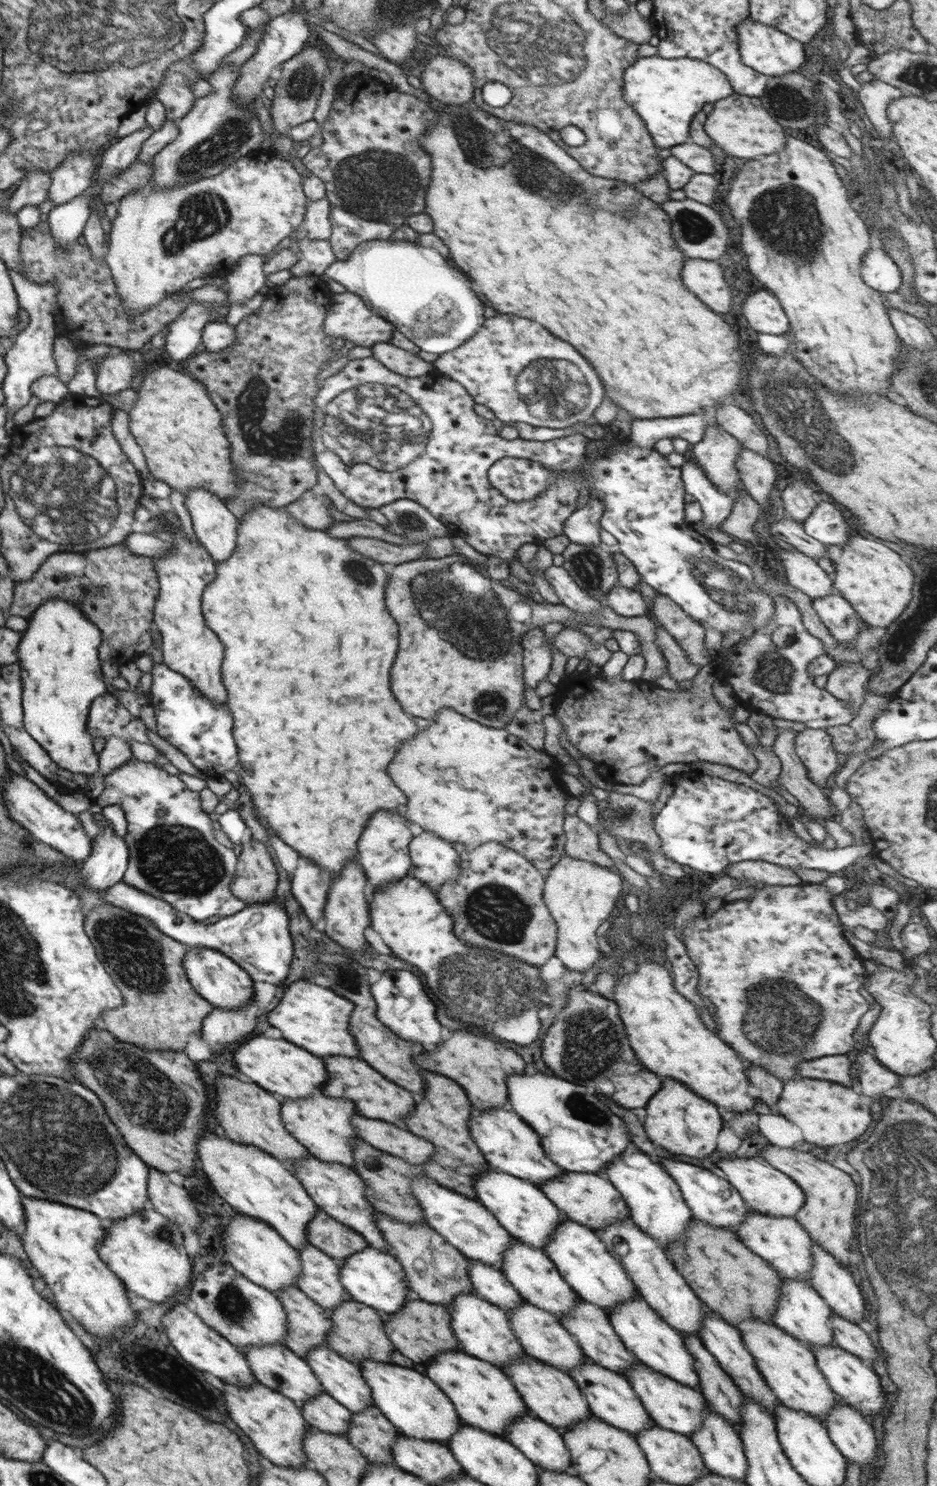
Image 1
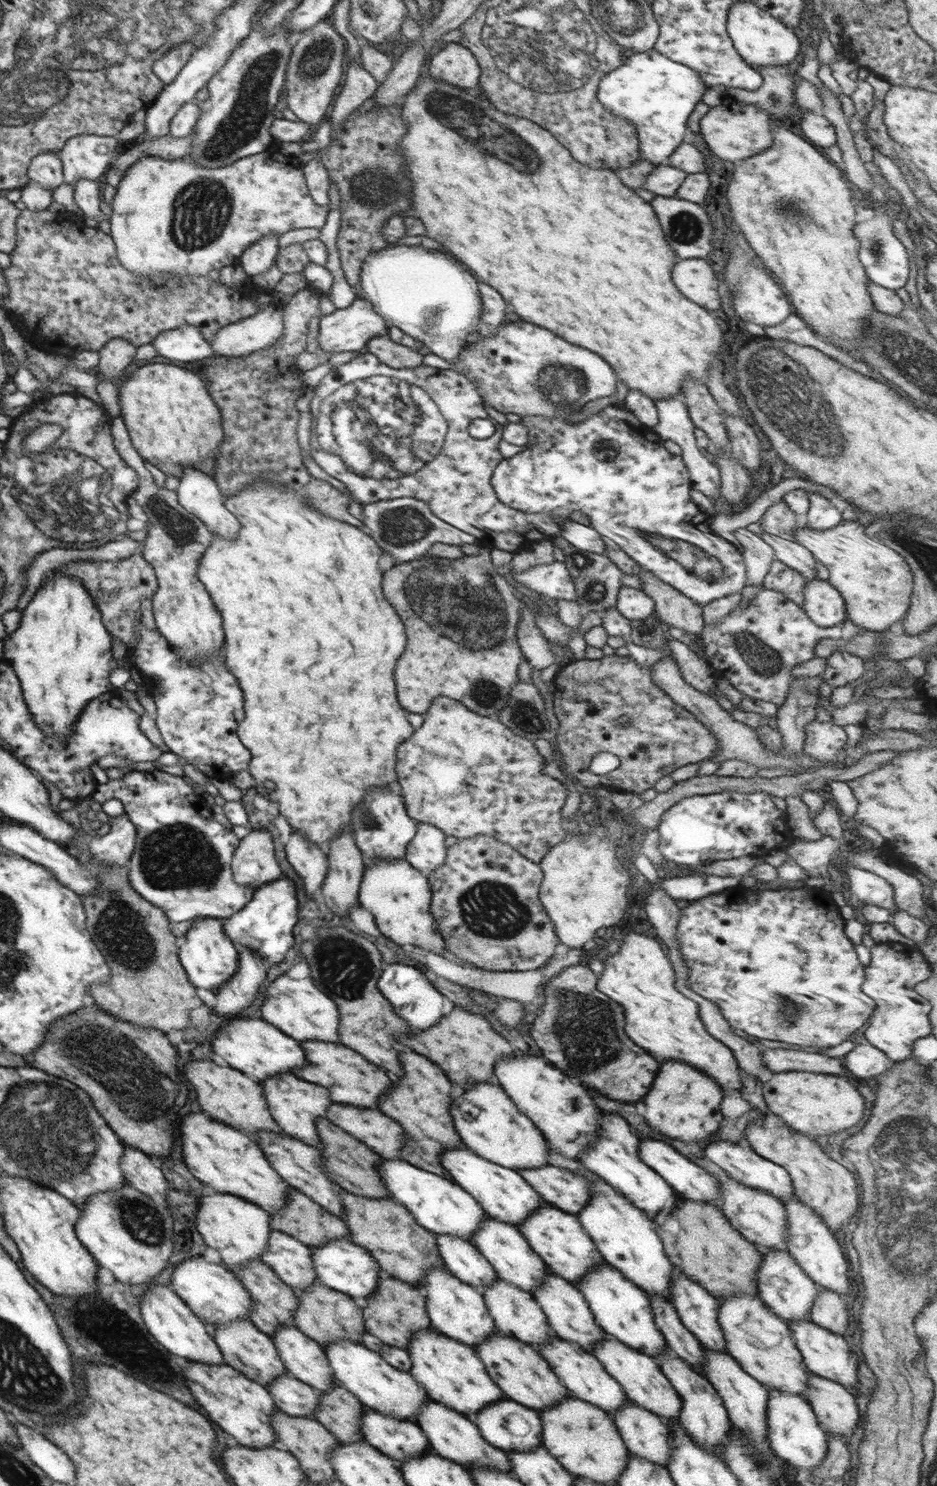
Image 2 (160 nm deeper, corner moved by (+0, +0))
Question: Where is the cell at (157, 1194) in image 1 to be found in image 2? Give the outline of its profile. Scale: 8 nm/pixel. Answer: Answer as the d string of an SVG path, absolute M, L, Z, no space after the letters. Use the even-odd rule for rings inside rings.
M123 1144L123 1149L119 1165L125 1179L157 1204L170 1208L166 1205L168 1183L162 1170L152 1162L150 1156L146 1156L137 1148Z

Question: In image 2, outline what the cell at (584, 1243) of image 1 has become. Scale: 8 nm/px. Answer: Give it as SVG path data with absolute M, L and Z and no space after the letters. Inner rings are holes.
M551 1204L538 1208L538 1212L534 1212L534 1216L528 1216L528 1220L524 1220L518 1230L534 1252L546 1263L551 1273L568 1280L575 1286L582 1282L584 1276L590 1276L590 1272L606 1264L594 1242L582 1228L577 1216L566 1214Z

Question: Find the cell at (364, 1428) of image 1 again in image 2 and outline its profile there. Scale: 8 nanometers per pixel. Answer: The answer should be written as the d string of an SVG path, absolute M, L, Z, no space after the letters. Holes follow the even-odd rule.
M334 1385L319 1392L313 1418L325 1426L341 1443L364 1441L361 1416L366 1408L349 1390Z

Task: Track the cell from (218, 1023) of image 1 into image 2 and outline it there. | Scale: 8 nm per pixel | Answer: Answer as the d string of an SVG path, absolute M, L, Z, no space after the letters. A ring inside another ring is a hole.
M240 947L238 954L237 971L215 992L218 1002L214 1010L223 1020L242 1016L257 1000L258 990L266 980L268 965L256 951Z

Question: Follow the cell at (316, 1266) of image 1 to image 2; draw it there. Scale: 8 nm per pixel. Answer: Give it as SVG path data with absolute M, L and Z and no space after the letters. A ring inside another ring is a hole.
M272 1229L270 1246L261 1260L288 1286L300 1290L318 1284L311 1261L312 1249L292 1236Z

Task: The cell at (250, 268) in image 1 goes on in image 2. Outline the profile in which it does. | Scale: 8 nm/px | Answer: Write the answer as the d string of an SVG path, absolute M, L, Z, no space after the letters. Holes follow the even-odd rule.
M264 235L256 240L256 244L250 244L240 256L242 265L248 280L252 280L258 274L268 272L273 266L279 248L278 235Z

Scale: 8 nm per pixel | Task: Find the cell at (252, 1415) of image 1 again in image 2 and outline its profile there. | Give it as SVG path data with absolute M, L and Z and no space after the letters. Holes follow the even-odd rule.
M189 1361L188 1368L184 1367L183 1378L192 1396L210 1416L210 1420L216 1422L230 1436L234 1436L241 1445L253 1449L278 1446L271 1423L271 1416L274 1411L278 1411L278 1408L265 1386L250 1380L226 1363L211 1365Z

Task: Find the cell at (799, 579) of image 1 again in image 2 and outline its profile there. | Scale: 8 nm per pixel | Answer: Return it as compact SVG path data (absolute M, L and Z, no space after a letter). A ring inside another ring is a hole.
M766 531L760 536L774 549L776 559L797 570L807 582L817 579L815 571L817 560L807 548L794 540L789 541Z

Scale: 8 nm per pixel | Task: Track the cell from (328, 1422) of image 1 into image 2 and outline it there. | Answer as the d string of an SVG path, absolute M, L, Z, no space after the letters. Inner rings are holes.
M290 1374L277 1376L265 1386L278 1410L290 1416L313 1418L319 1391Z

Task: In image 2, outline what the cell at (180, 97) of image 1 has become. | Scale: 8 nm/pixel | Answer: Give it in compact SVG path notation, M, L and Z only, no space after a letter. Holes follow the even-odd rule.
M190 41L170 48L164 56L153 62L153 73L165 86L170 84L191 59L194 50Z

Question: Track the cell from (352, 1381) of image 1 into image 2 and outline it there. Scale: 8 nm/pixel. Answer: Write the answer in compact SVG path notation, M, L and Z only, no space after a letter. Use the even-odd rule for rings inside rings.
M282 1325L273 1332L270 1338L276 1345L276 1351L278 1351L284 1366L287 1368L288 1374L301 1380L304 1384L309 1384L319 1392L338 1385L335 1382L332 1367L329 1365L325 1348L318 1342L311 1340L301 1330L298 1330L295 1326Z

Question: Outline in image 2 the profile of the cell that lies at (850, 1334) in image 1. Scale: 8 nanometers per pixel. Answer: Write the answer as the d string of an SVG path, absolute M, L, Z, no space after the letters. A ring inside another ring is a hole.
M817 1287L809 1320L828 1329L834 1334L846 1334L848 1328L848 1310L842 1296L826 1287Z

